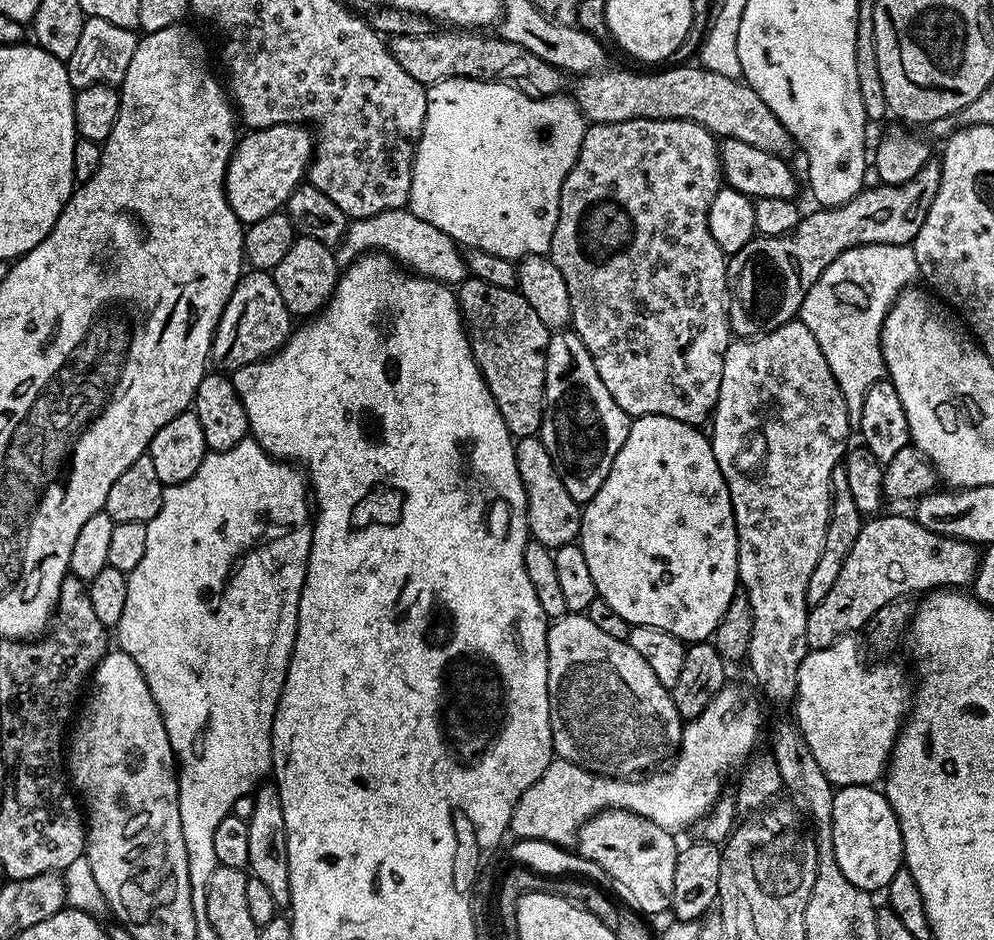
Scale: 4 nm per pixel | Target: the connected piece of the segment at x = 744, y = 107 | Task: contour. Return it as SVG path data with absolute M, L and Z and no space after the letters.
M676 66L665 72L648 70L639 76L636 72L589 72L581 75L576 84L574 103L583 114L585 121L592 124L609 124L610 122L626 122L627 120L689 120L702 126L717 138L747 142L750 146L758 146L758 150L766 150L770 154L784 158L788 151L793 151L794 141L791 134L778 122L774 110L758 98L758 94L743 79L714 74L714 70L706 70L699 66Z

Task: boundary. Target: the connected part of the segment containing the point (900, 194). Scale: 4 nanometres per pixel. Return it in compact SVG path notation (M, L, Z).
M932 158L926 166L910 182L901 184L882 184L876 188L864 188L849 195L845 204L837 208L828 208L825 212L812 212L801 219L800 225L787 236L755 235L742 250L731 253L728 260L728 326L737 337L751 338L761 336L764 332L774 330L800 315L800 307L814 282L822 278L826 266L834 262L846 250L857 248L859 244L906 244L911 245L916 239L918 230L922 230L922 222L926 222L926 214L930 214L930 206L934 202L934 194L938 194L938 186L942 180L939 159Z

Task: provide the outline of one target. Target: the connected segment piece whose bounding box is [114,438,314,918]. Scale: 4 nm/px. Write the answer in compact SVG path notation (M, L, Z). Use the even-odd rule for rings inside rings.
M246 438L238 442L238 446L230 446L230 450L207 451L202 458L202 466L198 466L198 470L194 470L194 474L186 478L186 482L165 487L162 506L156 517L147 523L146 554L142 554L142 562L138 562L138 566L134 566L134 570L128 573L126 606L122 610L122 618L116 623L114 636L115 639L116 636L120 639L119 651L130 654L130 658L138 662L138 670L142 670L146 678L150 694L154 694L154 702L162 713L162 722L166 726L170 746L176 753L180 782L178 810L182 818L182 838L186 838L192 909L198 918L203 918L206 914L206 886L210 886L210 877L214 875L214 870L218 866L214 858L214 830L218 830L218 822L230 815L235 809L232 807L243 796L251 797L256 789L265 783L272 770L274 714L284 692L288 663L292 657L298 627L298 602L302 598L302 586L306 582L306 566L312 545L314 520L310 512L308 516L308 496L310 500L310 484L305 473L291 463L273 458L256 440Z

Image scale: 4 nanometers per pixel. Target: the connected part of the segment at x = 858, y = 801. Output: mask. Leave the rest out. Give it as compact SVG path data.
M859 784L835 789L832 853L846 882L869 894L887 889L890 878L902 871L904 847L898 818L879 787Z

